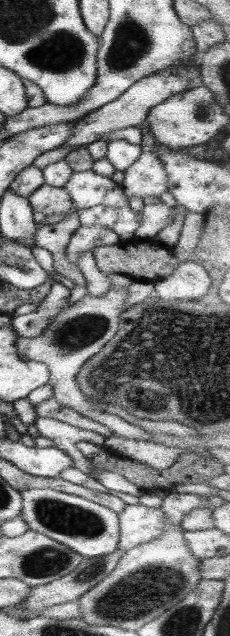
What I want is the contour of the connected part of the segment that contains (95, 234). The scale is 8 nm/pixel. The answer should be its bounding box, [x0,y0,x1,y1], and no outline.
[66,227,120,266]

